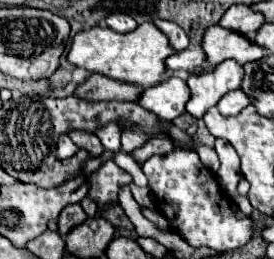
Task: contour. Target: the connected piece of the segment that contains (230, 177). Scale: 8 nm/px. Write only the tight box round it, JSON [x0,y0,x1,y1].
[215,138,253,216]

